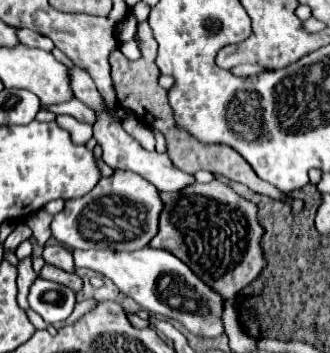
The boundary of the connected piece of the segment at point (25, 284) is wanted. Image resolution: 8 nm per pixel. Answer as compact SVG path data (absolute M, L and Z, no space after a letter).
M26 258L26 260L22 260L20 264L18 264L18 304L20 304L20 308L24 308L24 310L28 310L30 306L28 306L28 290L30 290L30 286L32 286L32 282L38 278L38 274L32 270L32 262L30 262L30 258Z

